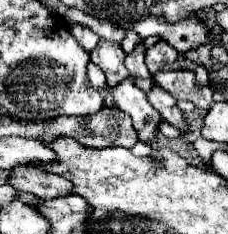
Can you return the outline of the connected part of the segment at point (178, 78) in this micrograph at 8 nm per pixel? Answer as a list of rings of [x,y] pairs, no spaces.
[[[172,70],[172,72],[156,72],[152,74],[156,86],[170,92],[176,100],[194,102],[196,108],[210,108],[212,104],[212,90],[202,88],[196,84],[194,72],[190,70]]]

